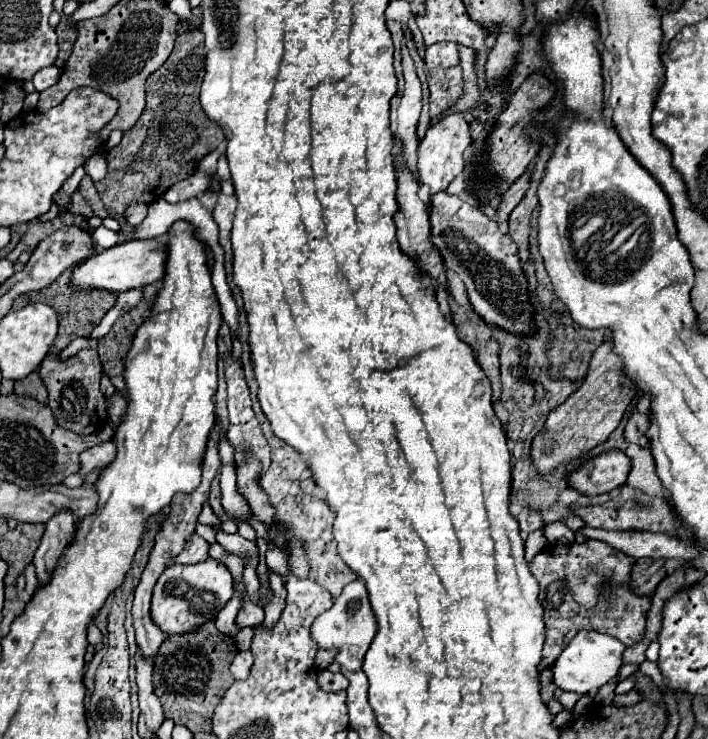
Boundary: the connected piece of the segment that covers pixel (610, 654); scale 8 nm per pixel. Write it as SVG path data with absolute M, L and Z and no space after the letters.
M580 630L552 666L554 684L562 690L576 692L576 694L596 694L600 686L604 686L618 674L618 670L622 666L624 650L626 650L626 646L608 634Z

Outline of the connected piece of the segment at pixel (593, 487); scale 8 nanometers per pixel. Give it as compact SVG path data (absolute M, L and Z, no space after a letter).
M614 448L584 462L570 474L568 484L588 496L604 494L614 488L622 488L626 484L630 468L632 460L622 450Z

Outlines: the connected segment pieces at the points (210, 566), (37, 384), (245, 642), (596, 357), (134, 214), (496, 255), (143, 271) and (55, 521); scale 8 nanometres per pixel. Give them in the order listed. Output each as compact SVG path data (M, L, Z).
M206 560L190 566L172 564L158 578L152 594L152 620L164 634L184 634L192 632L214 618L224 604L232 598L232 574L218 560Z
M38 372L28 374L28 378L22 378L20 382L14 382L14 392L20 396L36 398L38 402L46 402L46 398L48 398L48 390Z
M242 628L236 636L236 644L240 650L250 650L250 644L252 644L252 638L254 638L254 628Z
M604 342L592 354L582 386L564 404L548 412L544 428L534 436L530 452L534 468L540 474L552 474L558 466L564 466L606 442L620 424L626 408L632 404L632 398L632 390L622 380L622 360L612 352L612 342Z
M132 202L132 204L126 208L124 215L126 216L126 220L128 220L132 226L137 226L144 220L144 218L147 216L147 213L147 204Z
M438 192L430 200L432 242L440 250L446 266L454 270L464 282L474 310L486 322L514 334L532 330L532 304L526 292L528 284L522 274L516 244L506 234L502 234L498 224L486 218L476 204L446 192Z
M128 240L84 260L80 266L74 268L70 282L74 290L108 290L116 294L132 288L142 288L164 276L164 254L166 244L160 244L156 240Z
M58 510L46 524L46 532L32 560L36 564L40 584L48 582L48 576L54 570L58 558L62 556L62 550L70 544L74 522L76 522L76 516L72 514L72 510Z

